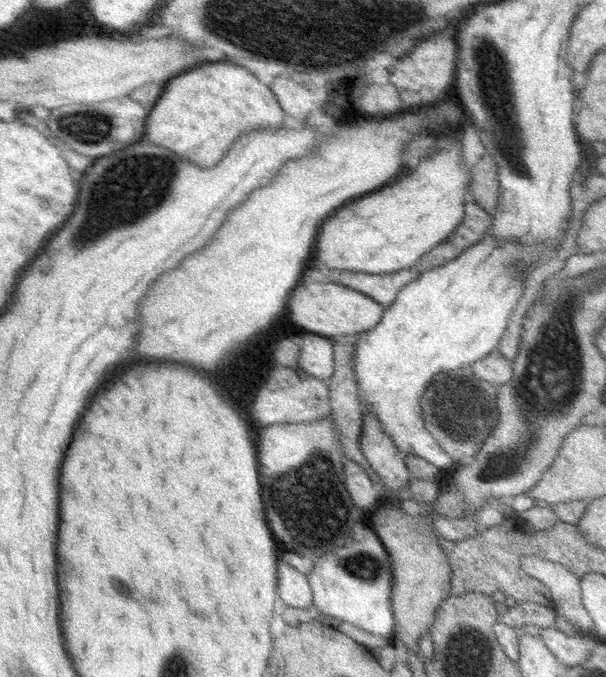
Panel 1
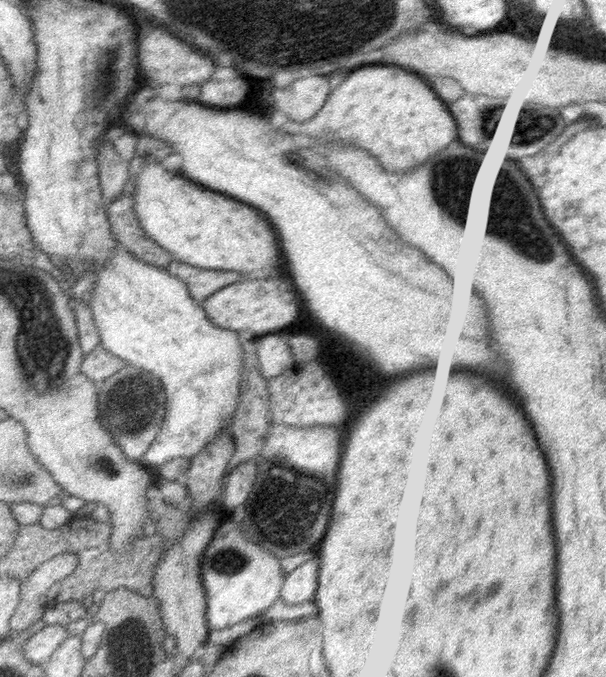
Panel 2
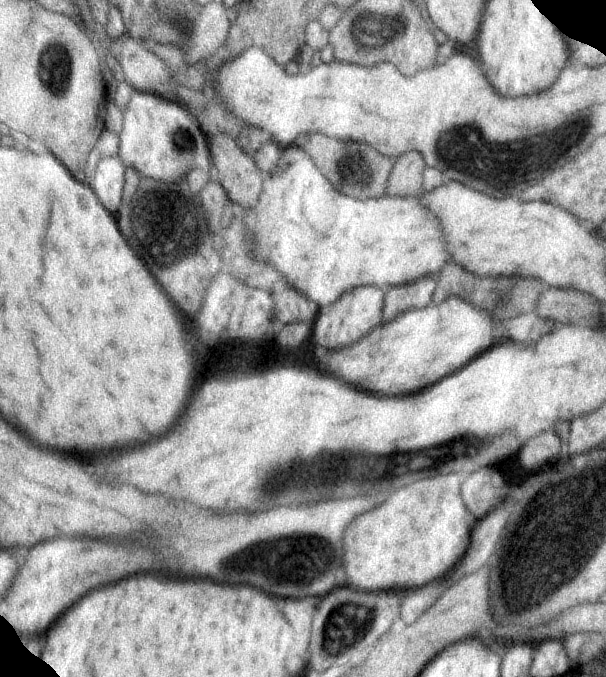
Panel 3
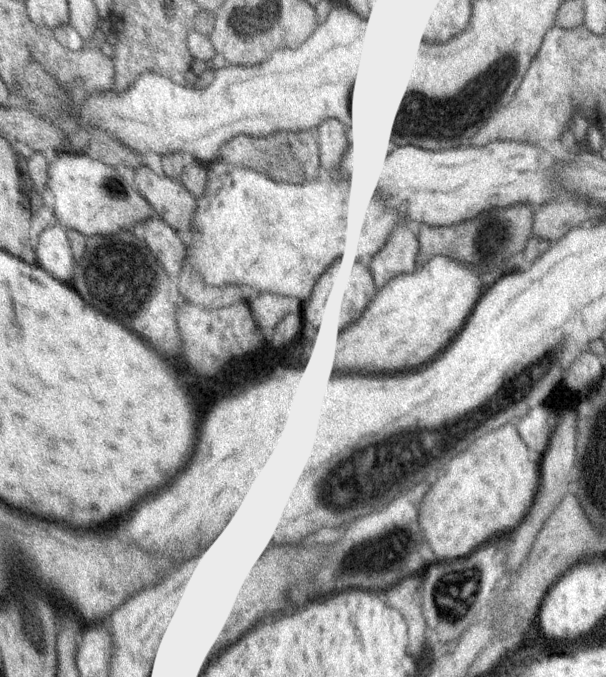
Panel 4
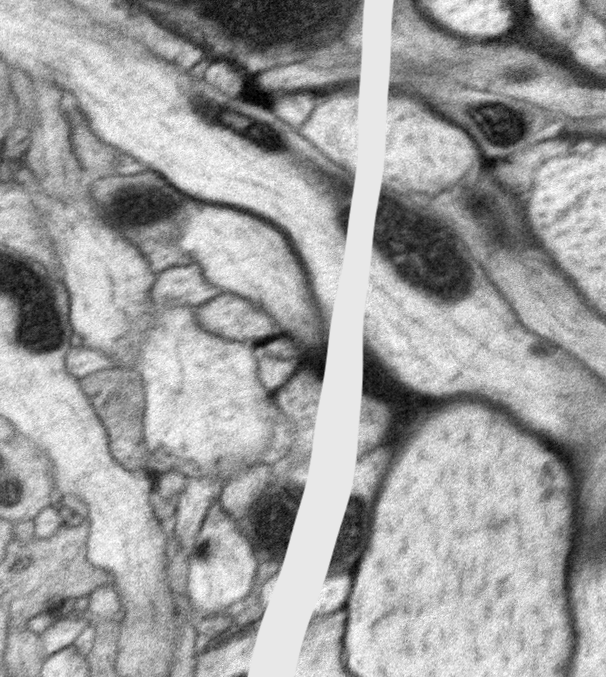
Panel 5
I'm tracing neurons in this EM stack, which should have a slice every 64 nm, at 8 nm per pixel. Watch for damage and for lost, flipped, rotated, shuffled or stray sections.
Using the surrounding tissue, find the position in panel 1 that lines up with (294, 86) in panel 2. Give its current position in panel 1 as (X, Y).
(307, 87)

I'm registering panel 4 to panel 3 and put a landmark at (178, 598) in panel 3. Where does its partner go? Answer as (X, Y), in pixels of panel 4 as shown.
(296, 633)

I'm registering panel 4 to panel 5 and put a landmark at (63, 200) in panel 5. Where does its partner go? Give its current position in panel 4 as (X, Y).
(528, 172)

